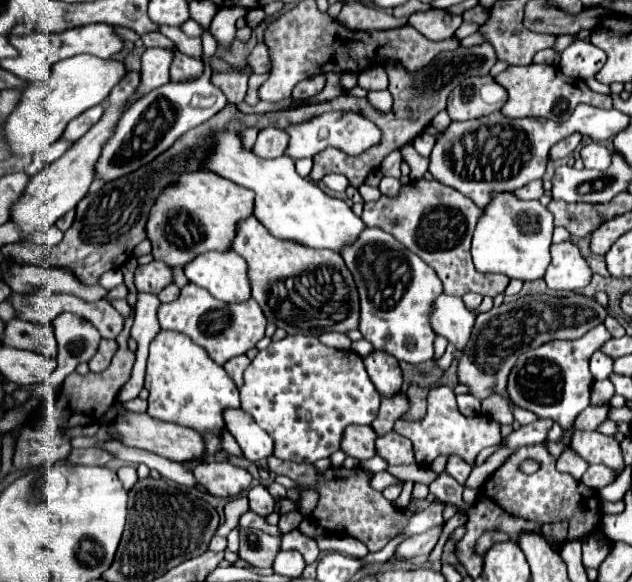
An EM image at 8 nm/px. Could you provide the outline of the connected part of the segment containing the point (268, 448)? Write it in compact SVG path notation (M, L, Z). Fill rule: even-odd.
M224 410L224 420L228 426L228 432L236 438L244 456L250 462L264 460L264 458L272 456L274 442L268 436L268 432L264 432L254 422L252 416L248 416L244 410Z

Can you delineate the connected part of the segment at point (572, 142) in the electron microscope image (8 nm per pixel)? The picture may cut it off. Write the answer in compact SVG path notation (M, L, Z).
M572 134L572 136L560 140L558 144L552 146L552 150L550 150L550 160L558 160L558 158L570 156L570 154L574 152L574 148L580 144L580 140L582 140L580 134Z

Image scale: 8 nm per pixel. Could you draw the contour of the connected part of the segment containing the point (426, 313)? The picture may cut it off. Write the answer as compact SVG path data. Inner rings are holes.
M366 228L352 246L344 248L342 258L360 294L362 336L372 342L376 350L388 352L396 360L410 364L432 360L436 334L428 318L432 316L436 294L442 294L442 282L436 272L380 228Z

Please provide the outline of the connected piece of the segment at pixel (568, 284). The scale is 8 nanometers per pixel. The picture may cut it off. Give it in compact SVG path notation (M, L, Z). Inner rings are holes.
M564 240L560 244L552 244L550 252L552 252L552 262L544 274L548 288L572 292L584 288L590 282L592 270L582 258L576 242Z

